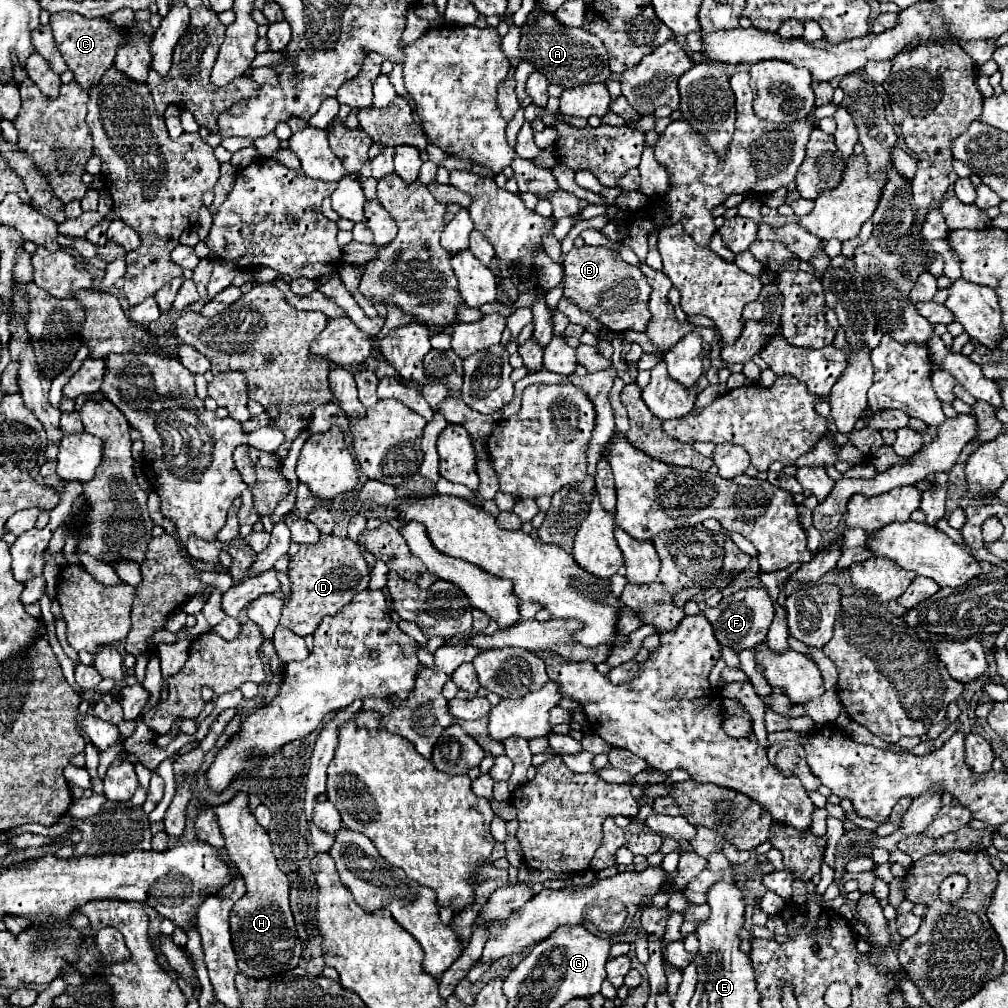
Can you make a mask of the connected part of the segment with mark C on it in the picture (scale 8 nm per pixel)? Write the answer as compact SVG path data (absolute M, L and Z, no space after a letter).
M54 13L50 15L50 27L58 45L58 51L62 53L68 69L74 73L74 79L80 83L80 87L90 89L92 83L98 83L102 73L114 63L116 47L124 43L124 37L120 31L110 27L106 19L86 19L78 13Z

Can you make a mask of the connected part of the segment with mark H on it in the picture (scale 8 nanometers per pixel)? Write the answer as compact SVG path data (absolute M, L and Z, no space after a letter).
M240 791L228 803L212 807L224 835L224 847L230 859L240 869L246 881L246 893L232 907L232 945L238 957L238 967L248 977L272 977L298 965L300 939L296 935L294 917L288 905L288 877L280 871L272 853L268 831L262 829L250 809L248 793Z

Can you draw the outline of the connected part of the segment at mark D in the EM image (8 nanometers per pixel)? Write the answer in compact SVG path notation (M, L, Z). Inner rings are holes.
M322 535L316 545L300 545L300 551L292 557L288 577L292 583L292 595L282 609L280 625L302 637L310 635L322 617L336 615L356 593L368 589L370 581L368 563L358 545L348 537L336 535Z

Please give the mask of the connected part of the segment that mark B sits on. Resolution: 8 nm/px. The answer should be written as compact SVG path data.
M582 245L572 247L564 257L564 297L570 299L582 311L588 311L598 319L606 329L644 332L652 315L648 308L648 299L652 287L648 285L644 273L638 267L628 265L620 259L618 251L600 245Z

